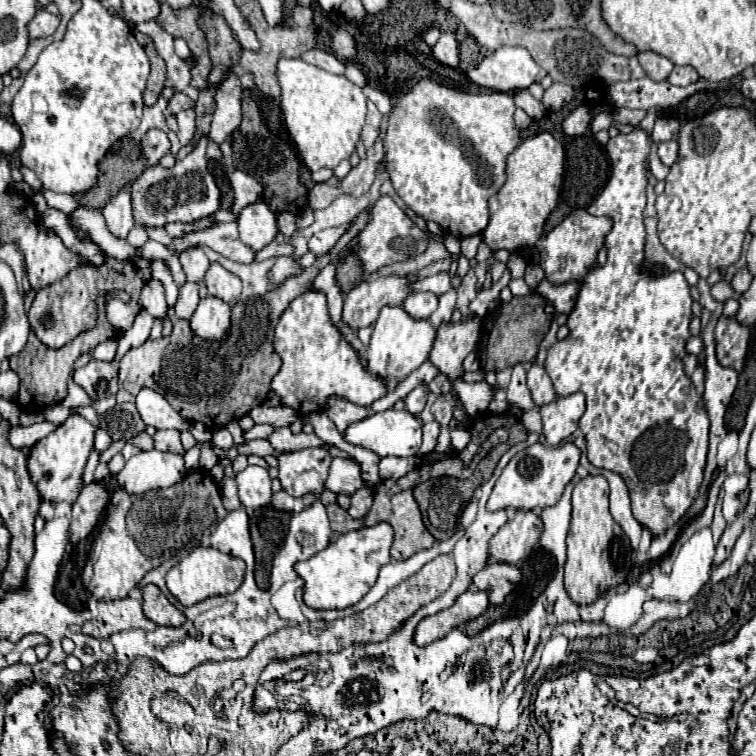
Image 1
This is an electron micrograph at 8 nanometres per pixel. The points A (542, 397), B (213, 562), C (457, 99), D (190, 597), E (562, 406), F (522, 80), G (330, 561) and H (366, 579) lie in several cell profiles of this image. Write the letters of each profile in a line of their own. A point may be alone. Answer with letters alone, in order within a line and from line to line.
A
B D
C
E
F
G H

